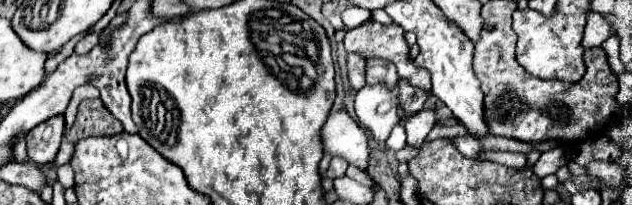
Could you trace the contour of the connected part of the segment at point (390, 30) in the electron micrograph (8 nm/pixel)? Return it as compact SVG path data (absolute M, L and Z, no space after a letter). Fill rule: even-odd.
M365 22L359 28L349 30L343 38L343 44L345 44L347 52L359 52L359 54L367 54L369 58L377 56L377 58L391 60L397 66L399 78L405 78L405 80L411 82L411 86L417 86L417 88L423 88L425 92L429 92L429 100L425 102L425 110L437 110L437 104L435 104L435 98L433 98L433 92L431 92L431 74L425 68L417 68L413 64L413 60L409 58L407 42L405 42L405 30L401 26L397 26L397 24L385 26L385 24L379 24L379 22Z

